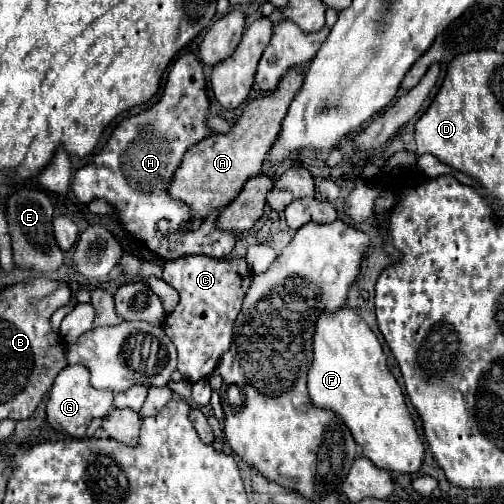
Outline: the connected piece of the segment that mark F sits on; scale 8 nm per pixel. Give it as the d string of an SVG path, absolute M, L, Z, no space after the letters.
M345 305L337 311L323 311L319 315L313 337L313 365L307 375L309 375L307 389L311 403L321 409L333 409L333 413L337 413L343 419L343 423L349 427L355 443L365 447L363 453L367 459L371 459L379 469L417 473L417 469L423 463L423 453L425 453L423 443L415 431L415 423L405 405L403 391L397 385L395 377L389 373L381 343L357 309Z

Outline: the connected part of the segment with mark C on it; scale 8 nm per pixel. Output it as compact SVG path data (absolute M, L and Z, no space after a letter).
M187 255L171 261L163 261L161 279L179 291L179 305L163 321L167 337L175 343L179 353L179 373L195 383L207 379L219 357L229 349L233 337L233 323L241 311L245 299L243 277L251 277L251 271L245 269L243 257L233 259L213 259L207 255Z

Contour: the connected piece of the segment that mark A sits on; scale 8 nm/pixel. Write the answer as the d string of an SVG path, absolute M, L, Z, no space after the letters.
M291 69L291 73L287 73L287 77L281 77L275 93L257 97L247 103L247 107L243 109L243 115L231 127L229 133L213 133L213 135L205 137L203 141L195 143L191 149L187 149L187 153L167 189L167 195L171 199L183 201L185 205L189 205L189 209L193 213L191 221L181 227L183 231L197 229L201 225L201 221L205 221L207 215L211 215L213 211L225 209L231 203L231 199L237 197L239 189L243 189L247 177L261 173L265 155L271 149L271 145L281 129L281 121L283 121L295 93L301 89L301 83L303 83L303 69Z

